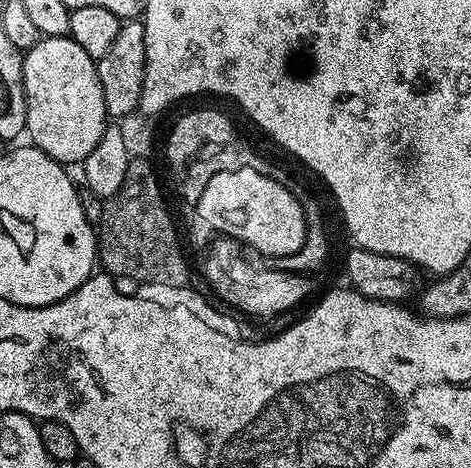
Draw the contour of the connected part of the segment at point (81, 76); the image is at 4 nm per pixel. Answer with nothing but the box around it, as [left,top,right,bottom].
[22,37,108,164]

